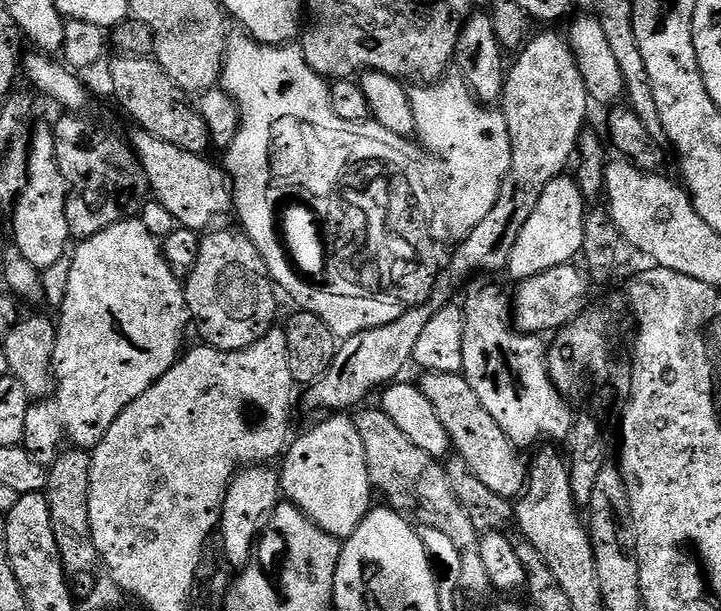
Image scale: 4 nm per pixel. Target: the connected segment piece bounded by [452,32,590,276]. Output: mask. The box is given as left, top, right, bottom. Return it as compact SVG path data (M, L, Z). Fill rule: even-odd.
M544 32L541 36L535 36L533 35L524 47L519 49L517 56L520 57L513 64L511 61L504 78L502 118L508 127L508 147L510 149L508 172L500 184L500 193L490 214L487 214L482 222L478 222L478 226L474 226L466 233L459 241L461 244L457 246L456 253L452 256L452 268L460 276L468 276L471 272L503 273L507 269L510 250L514 246L522 226L526 226L542 190L546 190L548 183L567 169L564 167L567 166L571 156L573 159L578 148L581 131L585 127L584 119L588 116L590 97L580 68L576 64L576 56L572 53L569 43L565 37L563 40L556 32Z

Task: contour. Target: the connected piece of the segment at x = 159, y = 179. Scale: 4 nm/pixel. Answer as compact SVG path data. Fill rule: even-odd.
M145 135L140 145L135 145L134 152L140 158L140 168L144 171L144 180L152 191L152 196L173 216L179 227L188 228L197 234L209 231L227 212L233 211L233 201L226 185L226 180L219 172L212 172L212 168L203 159L203 155L188 152L165 140L158 140L154 136Z

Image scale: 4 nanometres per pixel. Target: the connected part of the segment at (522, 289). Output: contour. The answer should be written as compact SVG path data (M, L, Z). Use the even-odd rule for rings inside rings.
M563 264L554 270L540 272L515 285L516 297L510 300L510 320L517 332L525 334L555 333L575 319L586 308L584 280L572 264Z

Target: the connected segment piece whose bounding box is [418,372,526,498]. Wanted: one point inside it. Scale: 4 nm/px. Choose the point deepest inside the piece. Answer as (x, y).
(486, 450)

